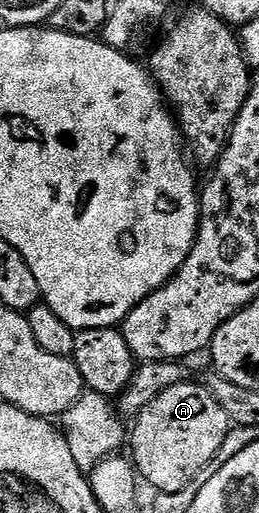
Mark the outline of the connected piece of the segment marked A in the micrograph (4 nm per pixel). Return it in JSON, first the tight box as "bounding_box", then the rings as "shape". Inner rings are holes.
{"bounding_box":[131,382,231,493],"shape":[[[182,382],[159,394],[131,424],[131,463],[140,479],[158,493],[183,490],[219,453],[231,429],[223,406],[215,402],[208,387]]]}

